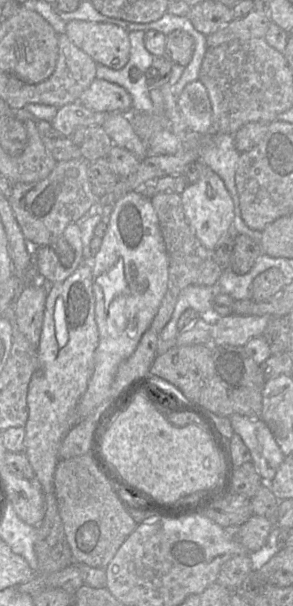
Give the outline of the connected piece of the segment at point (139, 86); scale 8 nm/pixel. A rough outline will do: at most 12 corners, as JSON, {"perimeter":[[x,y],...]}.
{"perimeter":[[143,31],[128,33],[120,70],[96,66],[96,78],[124,88],[132,112],[155,113],[146,71],[154,57]]}

